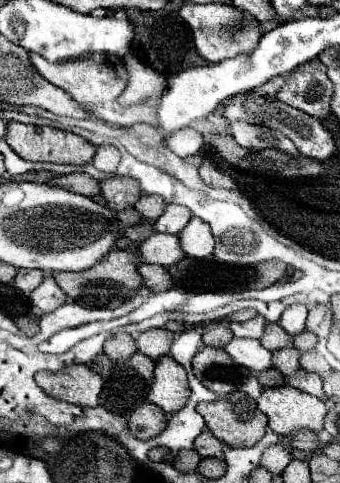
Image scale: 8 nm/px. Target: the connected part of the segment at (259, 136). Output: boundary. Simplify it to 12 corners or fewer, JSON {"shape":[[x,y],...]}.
{"shape":[[231,122],[231,134],[243,148],[277,148],[299,156],[281,132]]}

